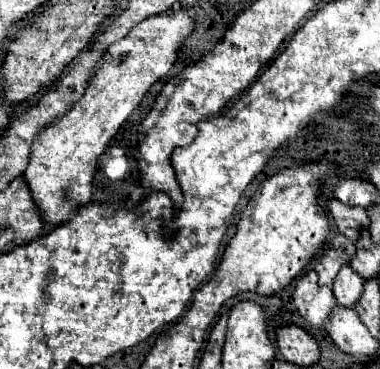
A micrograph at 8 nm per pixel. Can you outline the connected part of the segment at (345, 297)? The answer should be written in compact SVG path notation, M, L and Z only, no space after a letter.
M342 266L340 272L336 274L336 282L332 284L336 302L344 308L354 308L356 302L360 300L362 284L364 284L364 278L360 278L350 266Z

